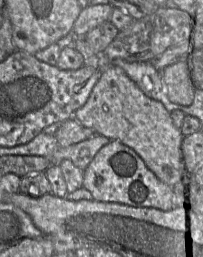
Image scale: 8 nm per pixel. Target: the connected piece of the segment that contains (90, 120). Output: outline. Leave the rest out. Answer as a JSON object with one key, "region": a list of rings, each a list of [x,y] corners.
{"region":[[[74,37],[71,46],[82,54],[85,66],[100,69],[100,77],[93,87],[86,103],[74,112],[71,119],[133,149],[145,165],[164,184],[171,187],[186,172],[181,145],[183,135],[176,128],[169,111],[158,101],[146,96],[119,67],[106,64],[106,60],[87,44],[84,37]]]}

